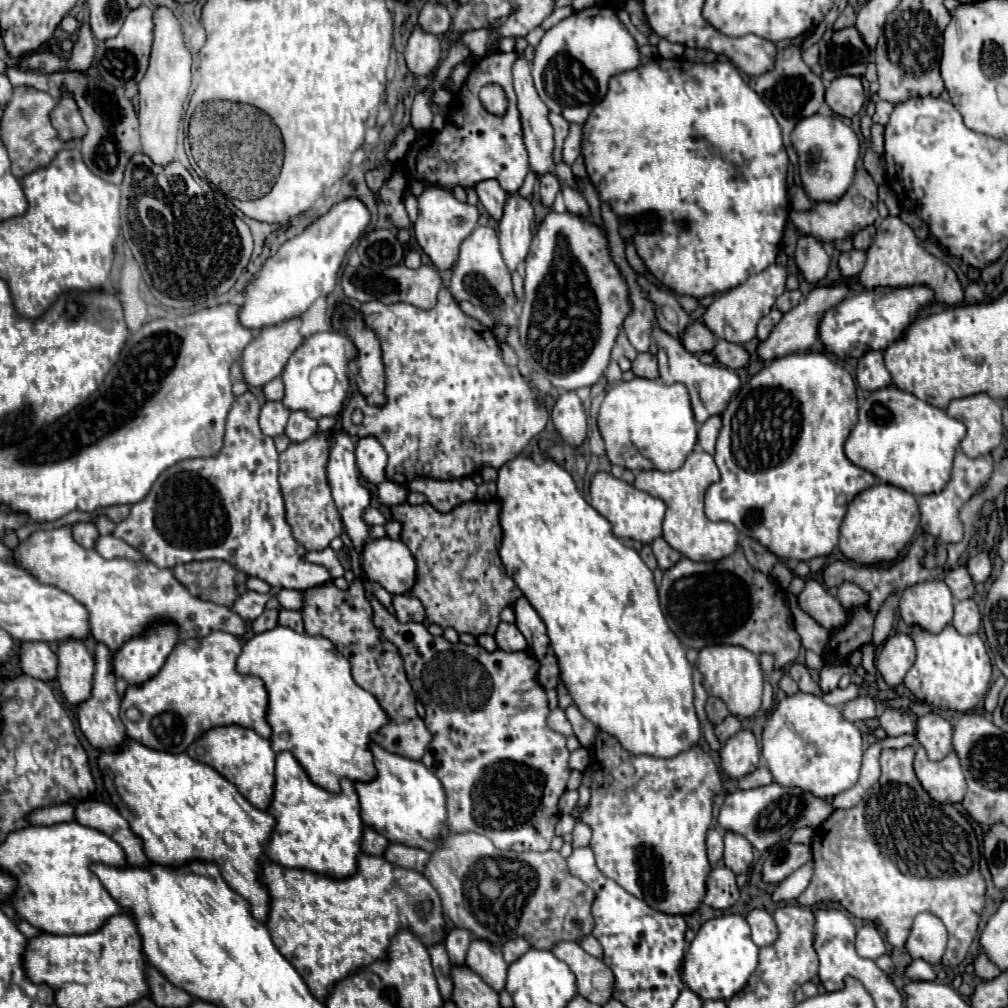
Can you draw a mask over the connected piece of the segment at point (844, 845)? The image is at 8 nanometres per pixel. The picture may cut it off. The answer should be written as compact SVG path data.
M912 746L900 750L882 750L882 776L864 794L862 802L850 810L834 810L832 816L814 830L810 844L814 876L808 888L798 896L798 902L802 906L838 902L852 916L874 922L880 934L886 934L886 940L898 948L906 944L914 918L922 912L930 912L938 916L948 928L948 950L944 956L944 966L958 966L966 958L968 948L976 938L980 912L984 908L986 884L978 866L978 840L970 822L952 804L934 802L928 792L924 792L916 780L912 760Z

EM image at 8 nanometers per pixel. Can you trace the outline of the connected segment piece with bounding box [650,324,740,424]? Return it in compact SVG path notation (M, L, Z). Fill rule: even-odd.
M652 324L652 332L650 332L652 342L658 346L658 370L660 370L660 380L664 384L674 384L674 382L682 382L688 388L690 400L692 400L692 410L694 410L694 418L698 424L704 424L710 416L722 414L732 398L732 394L740 388L740 378L734 370L720 366L720 364L702 364L694 354L686 352L682 348L682 344L672 338L668 332L664 332L658 324Z

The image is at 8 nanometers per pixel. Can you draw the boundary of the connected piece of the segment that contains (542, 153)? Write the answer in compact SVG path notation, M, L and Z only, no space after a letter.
M520 56L514 64L514 90L518 96L518 112L520 112L520 122L522 122L522 134L524 134L524 144L528 150L528 160L530 160L530 170L540 178L544 174L548 174L554 168L552 162L552 148L554 148L554 140L552 140L552 126L548 120L548 106L540 100L534 84L532 84L532 76L530 76L530 64L524 60L524 56Z

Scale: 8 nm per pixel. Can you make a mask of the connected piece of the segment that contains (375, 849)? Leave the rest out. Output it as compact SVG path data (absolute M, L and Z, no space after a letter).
M366 826L360 844L362 844L362 852L374 854L374 856L382 856L384 854L384 848L388 846L388 840L382 834L378 834L376 830L372 830L372 828Z

